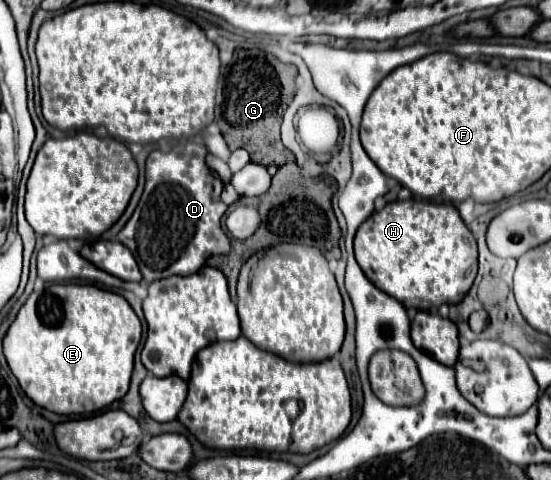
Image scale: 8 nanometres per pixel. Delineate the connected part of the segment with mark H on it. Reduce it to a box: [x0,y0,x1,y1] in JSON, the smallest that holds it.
[355,198,477,310]

